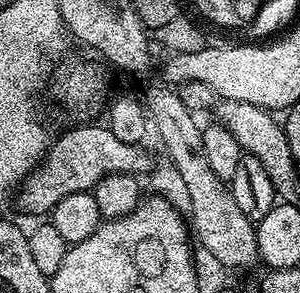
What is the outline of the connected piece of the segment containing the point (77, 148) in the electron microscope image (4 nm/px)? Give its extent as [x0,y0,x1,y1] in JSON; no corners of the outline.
[17,123,147,214]

